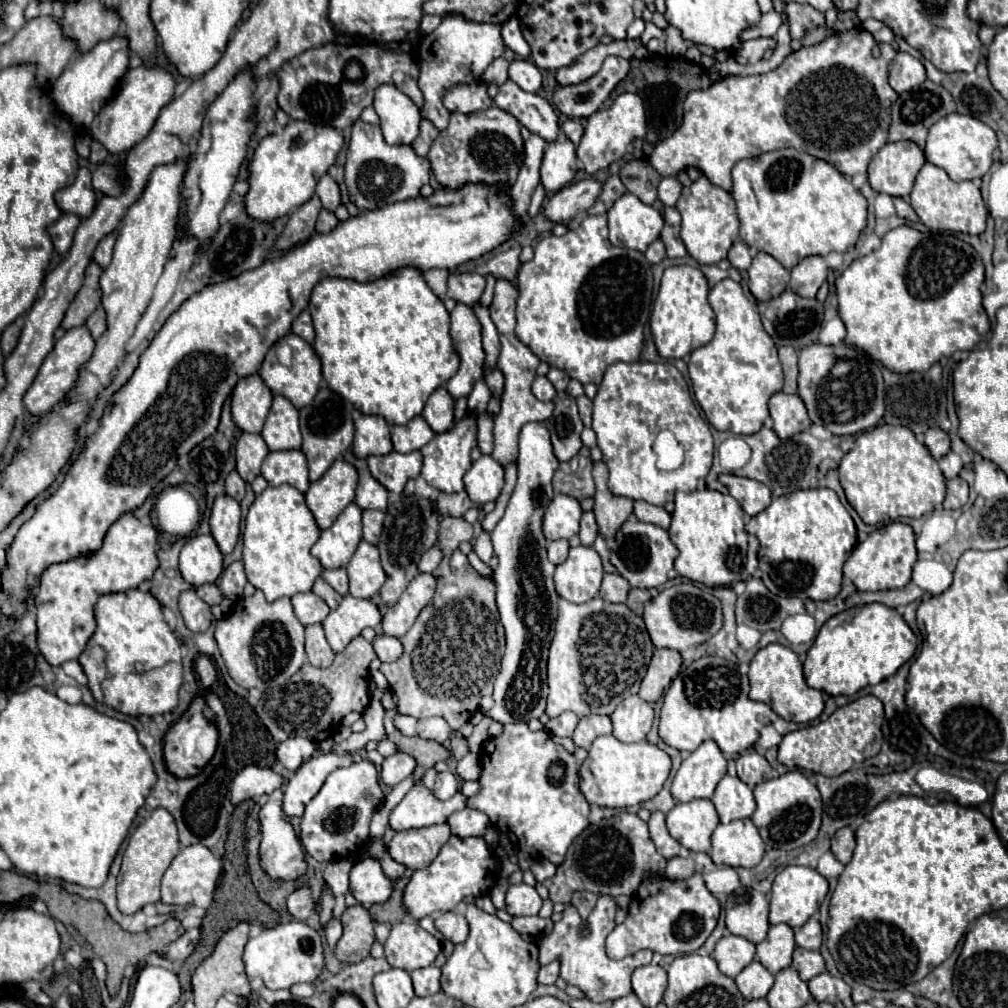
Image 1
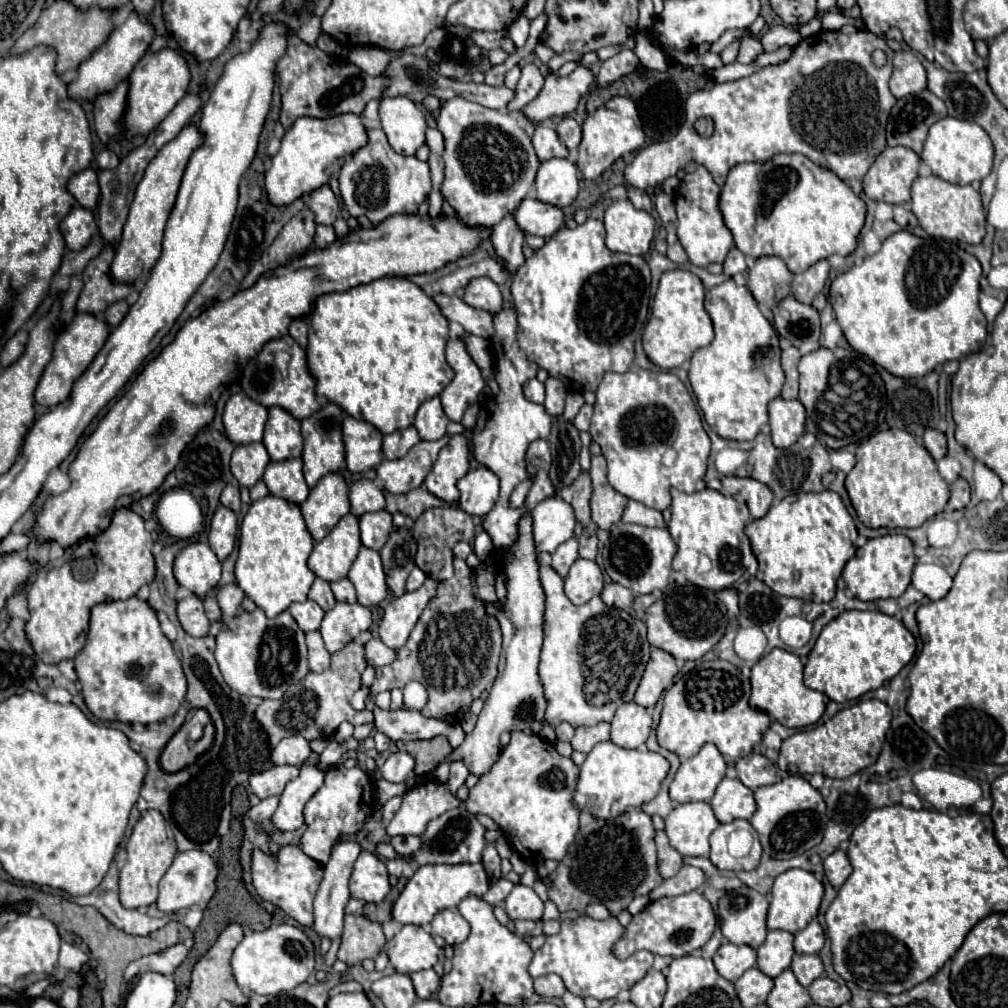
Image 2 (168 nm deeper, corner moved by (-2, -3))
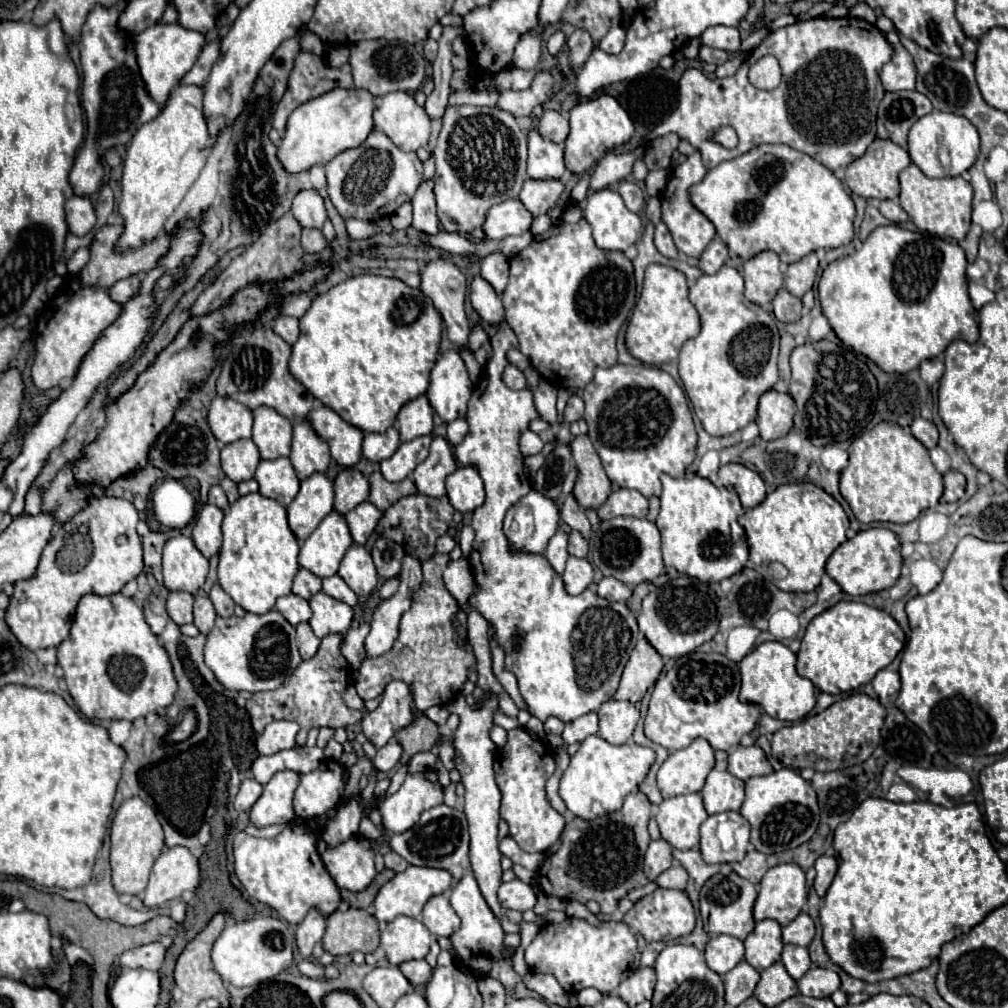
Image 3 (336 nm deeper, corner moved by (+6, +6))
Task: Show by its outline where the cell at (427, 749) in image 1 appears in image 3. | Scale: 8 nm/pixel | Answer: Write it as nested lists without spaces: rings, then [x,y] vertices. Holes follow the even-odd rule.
[[[426,716],[414,720],[410,726],[402,728],[396,732],[396,740],[402,744],[404,748],[404,754],[402,754],[402,764],[408,764],[408,760],[418,754],[418,752],[426,752],[426,750],[432,750],[432,746],[436,746],[440,738],[440,732],[438,732],[438,726],[428,720]]]

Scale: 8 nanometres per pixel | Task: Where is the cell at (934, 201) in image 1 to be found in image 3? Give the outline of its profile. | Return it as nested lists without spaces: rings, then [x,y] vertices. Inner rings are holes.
[[[910,164],[906,170],[900,172],[900,204],[908,212],[910,220],[924,232],[936,236],[950,236],[962,240],[970,230],[970,212],[972,212],[972,184],[966,182],[962,176],[956,178],[928,178],[922,170]]]

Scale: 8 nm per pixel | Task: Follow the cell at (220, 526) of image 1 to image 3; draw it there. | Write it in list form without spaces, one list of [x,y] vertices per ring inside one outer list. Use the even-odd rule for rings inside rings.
[[[206,504],[192,530],[192,540],[206,558],[218,554],[222,546],[222,528],[220,528],[222,520],[224,520],[224,512],[218,510],[218,506]]]

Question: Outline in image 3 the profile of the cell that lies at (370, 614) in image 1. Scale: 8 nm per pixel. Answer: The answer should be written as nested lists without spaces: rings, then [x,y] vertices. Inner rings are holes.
[[[318,592],[310,600],[310,608],[310,626],[318,638],[324,638],[328,634],[346,634],[346,630],[350,630],[354,608],[346,606],[346,602],[330,598],[324,592]]]

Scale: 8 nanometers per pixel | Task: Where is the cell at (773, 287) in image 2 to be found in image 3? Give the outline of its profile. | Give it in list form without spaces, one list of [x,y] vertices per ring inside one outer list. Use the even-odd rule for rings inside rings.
[[[764,250],[756,254],[754,258],[744,262],[742,278],[746,282],[744,296],[750,298],[750,302],[762,306],[774,300],[776,292],[782,288],[782,270],[778,254]]]

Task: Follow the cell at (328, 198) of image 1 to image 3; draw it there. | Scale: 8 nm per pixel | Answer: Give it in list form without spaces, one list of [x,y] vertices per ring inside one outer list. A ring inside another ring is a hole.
[[[314,188],[300,190],[292,202],[292,214],[306,228],[322,228],[326,220],[324,198]]]

